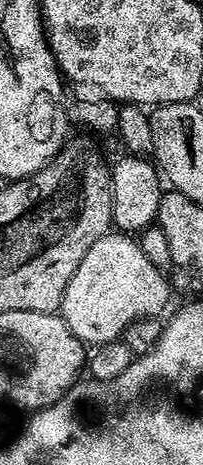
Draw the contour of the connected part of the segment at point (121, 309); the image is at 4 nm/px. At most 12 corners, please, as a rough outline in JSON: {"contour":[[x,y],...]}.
{"contour":[[118,230],[97,238],[63,295],[83,346],[162,317],[173,288]]}

